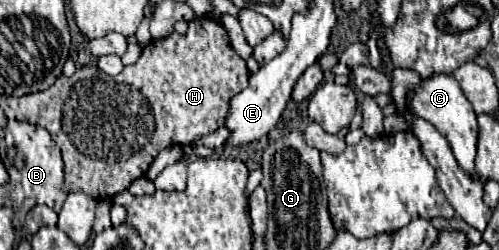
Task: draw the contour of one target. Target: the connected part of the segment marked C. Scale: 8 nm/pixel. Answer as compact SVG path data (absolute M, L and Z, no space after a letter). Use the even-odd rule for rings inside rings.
M432 73L428 79L422 79L412 95L410 107L414 113L426 121L430 121L438 133L442 133L454 151L456 161L470 173L474 175L474 155L476 155L476 139L478 139L478 121L476 113L462 95L462 89L458 81L448 75L448 73Z

